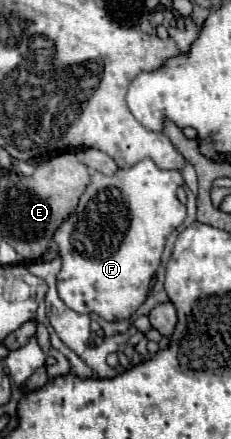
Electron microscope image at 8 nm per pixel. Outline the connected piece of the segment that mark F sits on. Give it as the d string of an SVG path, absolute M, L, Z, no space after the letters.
M152 159L106 177L92 173L80 203L54 233L60 247L60 299L78 313L96 313L106 321L124 321L144 303L152 275L160 265L166 237L186 219L176 189L184 185L180 171L164 171Z

